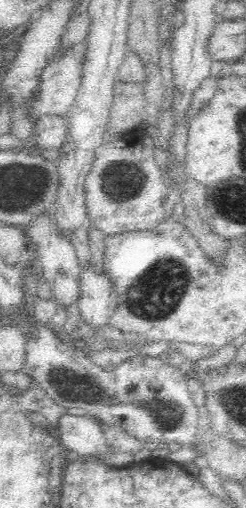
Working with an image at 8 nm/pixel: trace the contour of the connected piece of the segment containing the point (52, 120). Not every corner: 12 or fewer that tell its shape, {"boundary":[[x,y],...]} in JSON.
{"boundary":[[66,114],[38,120],[38,153],[53,156],[68,132]]}

